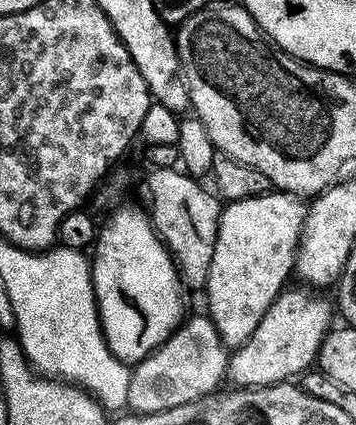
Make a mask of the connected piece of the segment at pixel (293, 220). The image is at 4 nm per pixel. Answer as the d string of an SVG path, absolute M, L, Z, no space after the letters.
M272 192L222 207L213 260L207 269L205 310L225 347L245 344L275 297L283 293L287 276L295 268L295 252L307 219L308 207L303 202L302 197L293 194Z

